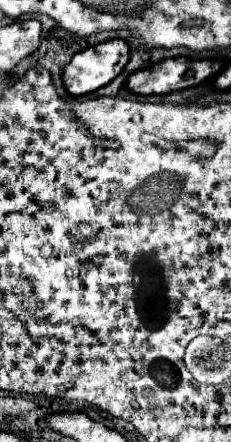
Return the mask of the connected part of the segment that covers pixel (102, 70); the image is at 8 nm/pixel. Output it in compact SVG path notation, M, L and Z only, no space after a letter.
M120 39L88 47L76 53L62 71L64 87L70 95L86 95L108 85L128 63L128 45Z

